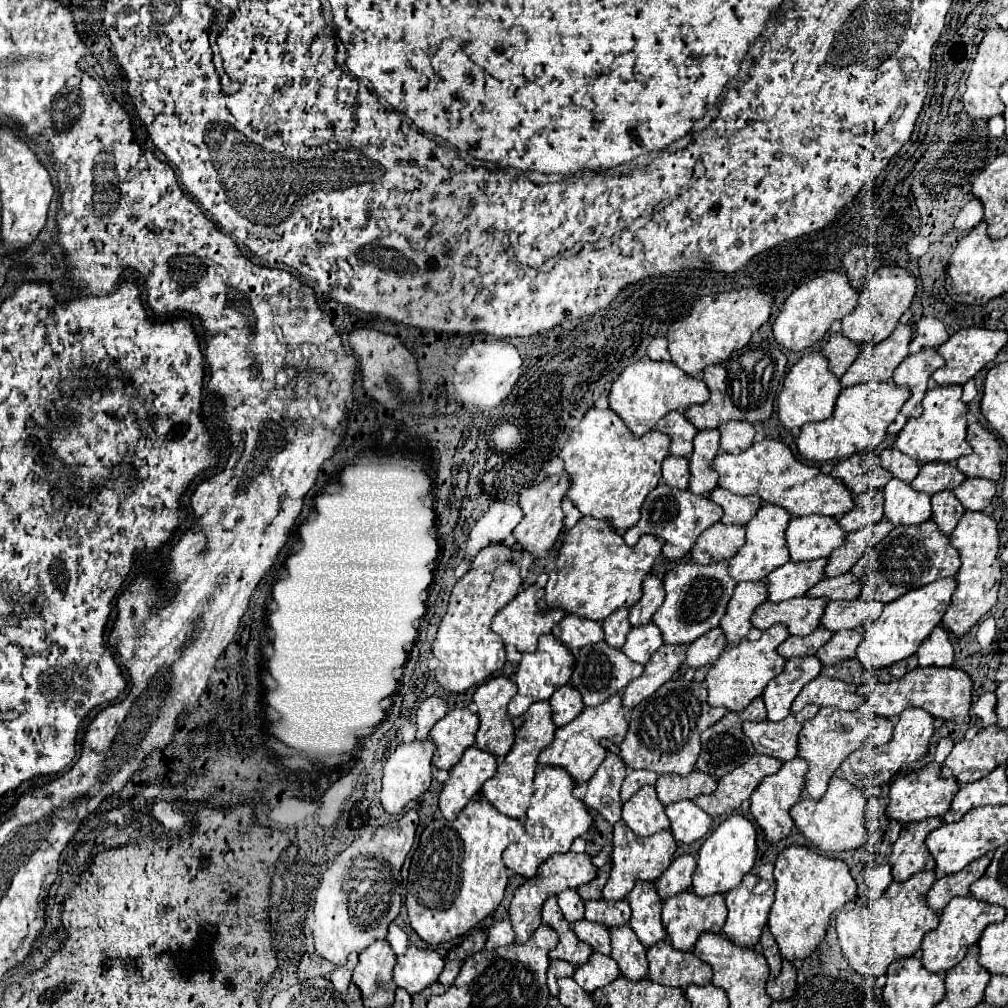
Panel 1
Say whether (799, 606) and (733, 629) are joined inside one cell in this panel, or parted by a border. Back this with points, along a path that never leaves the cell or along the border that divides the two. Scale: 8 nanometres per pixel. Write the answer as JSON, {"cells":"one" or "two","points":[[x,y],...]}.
{"cells":"two","points":[[753,627],[751,622],[752,615],[754,615],[756,609],[760,605],[762,605],[762,603],[765,603],[768,600]]}

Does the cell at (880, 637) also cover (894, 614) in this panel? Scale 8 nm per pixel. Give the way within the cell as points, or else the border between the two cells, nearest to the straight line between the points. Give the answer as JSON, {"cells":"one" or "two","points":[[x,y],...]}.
{"cells":"one","points":[[889,628]]}

